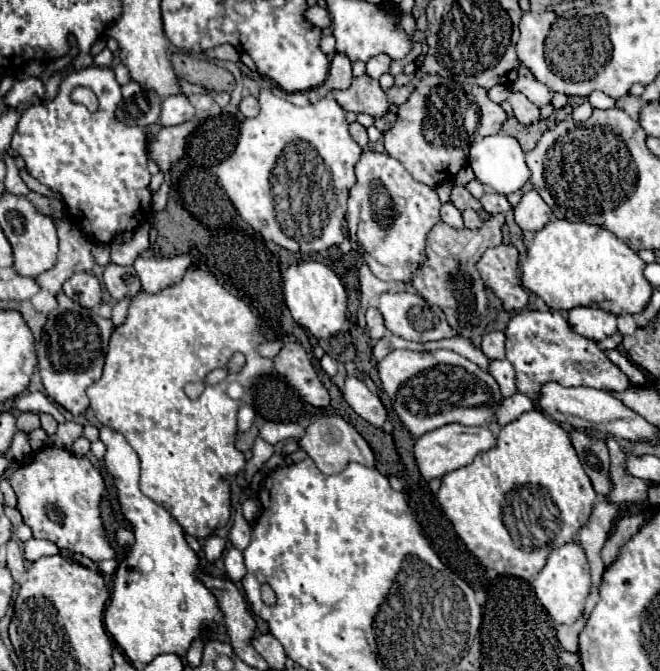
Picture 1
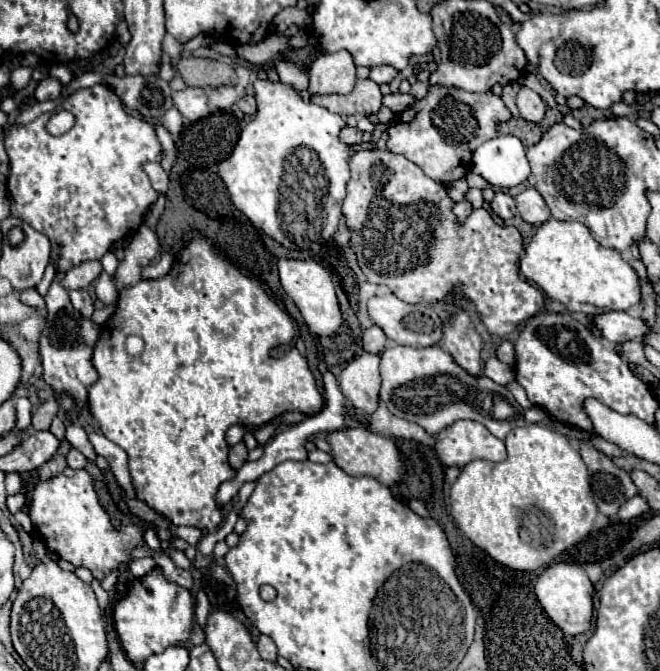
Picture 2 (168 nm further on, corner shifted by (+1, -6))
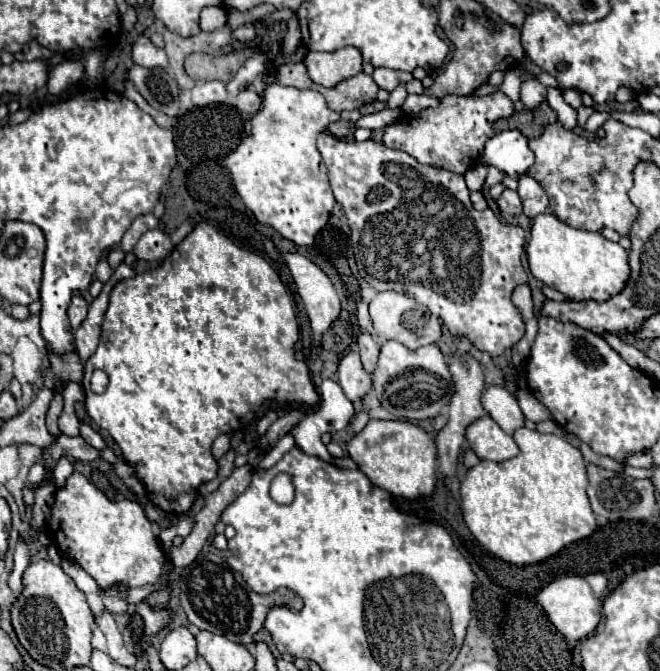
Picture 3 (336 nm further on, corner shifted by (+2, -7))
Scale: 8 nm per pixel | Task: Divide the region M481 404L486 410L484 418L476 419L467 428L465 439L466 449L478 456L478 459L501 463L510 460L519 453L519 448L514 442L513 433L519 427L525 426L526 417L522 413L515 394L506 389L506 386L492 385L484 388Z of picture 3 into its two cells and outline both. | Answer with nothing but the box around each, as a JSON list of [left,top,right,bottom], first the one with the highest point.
[[481,385,527,435],[465,414,519,463]]

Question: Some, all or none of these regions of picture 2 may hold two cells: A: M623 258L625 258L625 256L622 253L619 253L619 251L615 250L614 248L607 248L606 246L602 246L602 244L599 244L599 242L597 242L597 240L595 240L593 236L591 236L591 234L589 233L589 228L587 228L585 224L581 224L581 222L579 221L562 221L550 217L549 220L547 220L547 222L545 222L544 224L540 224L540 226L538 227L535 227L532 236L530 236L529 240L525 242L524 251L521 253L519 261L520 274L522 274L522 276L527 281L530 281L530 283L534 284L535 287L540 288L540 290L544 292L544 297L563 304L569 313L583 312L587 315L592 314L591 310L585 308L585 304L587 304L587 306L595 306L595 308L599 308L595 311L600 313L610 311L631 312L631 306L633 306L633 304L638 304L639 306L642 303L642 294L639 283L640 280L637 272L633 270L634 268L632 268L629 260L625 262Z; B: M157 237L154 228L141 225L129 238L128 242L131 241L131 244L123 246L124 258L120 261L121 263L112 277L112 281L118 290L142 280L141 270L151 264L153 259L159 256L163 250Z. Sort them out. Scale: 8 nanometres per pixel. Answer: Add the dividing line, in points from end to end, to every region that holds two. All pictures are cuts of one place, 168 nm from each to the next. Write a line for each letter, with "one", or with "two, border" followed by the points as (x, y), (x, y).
A: one
B: one

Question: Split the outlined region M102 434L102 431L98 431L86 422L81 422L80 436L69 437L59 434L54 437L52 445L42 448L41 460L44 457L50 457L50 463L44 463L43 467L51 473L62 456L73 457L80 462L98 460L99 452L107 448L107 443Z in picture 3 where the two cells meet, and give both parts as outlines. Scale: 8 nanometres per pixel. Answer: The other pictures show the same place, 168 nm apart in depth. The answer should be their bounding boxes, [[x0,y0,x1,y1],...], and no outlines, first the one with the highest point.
[[80,422,107,450],[41,434,100,473]]

